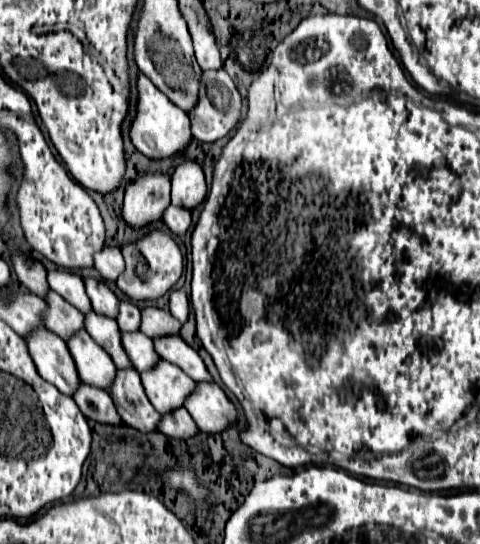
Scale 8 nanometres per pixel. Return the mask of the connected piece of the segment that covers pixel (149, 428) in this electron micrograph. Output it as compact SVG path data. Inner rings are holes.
M118 370L110 396L112 396L116 410L122 416L124 424L128 424L140 432L146 432L146 434L158 430L160 414L146 398L144 386L142 386L136 370Z

